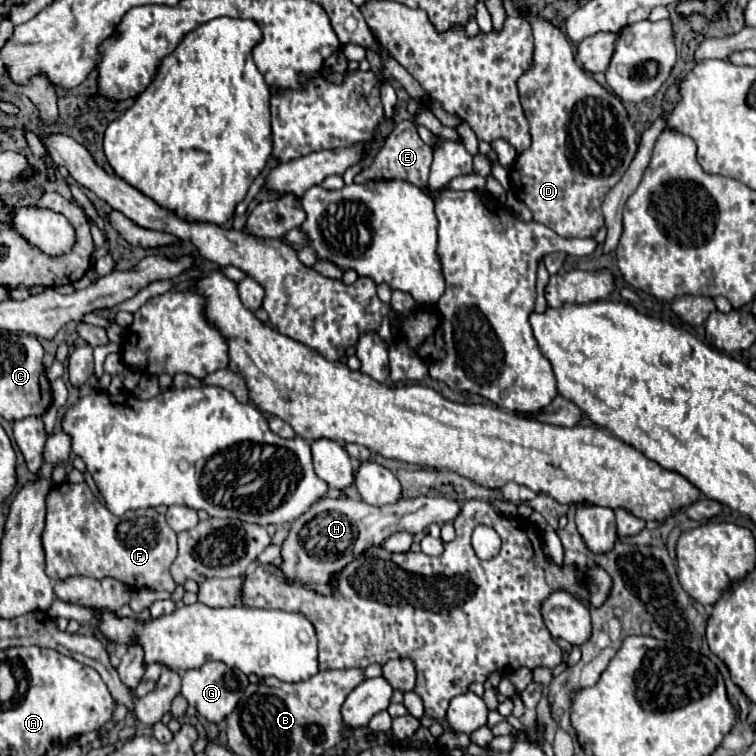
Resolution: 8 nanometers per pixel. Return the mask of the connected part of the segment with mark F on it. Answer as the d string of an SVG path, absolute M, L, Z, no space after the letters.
M62 482L50 490L46 498L46 526L42 532L42 544L46 552L46 574L52 580L70 576L92 576L96 580L102 580L108 576L126 584L130 590L150 588L172 592L176 588L176 582L170 576L170 564L176 558L176 532L168 526L166 518L158 514L154 508L140 510L140 520L136 512L114 516L108 508L104 508L96 500L86 482L82 484Z

